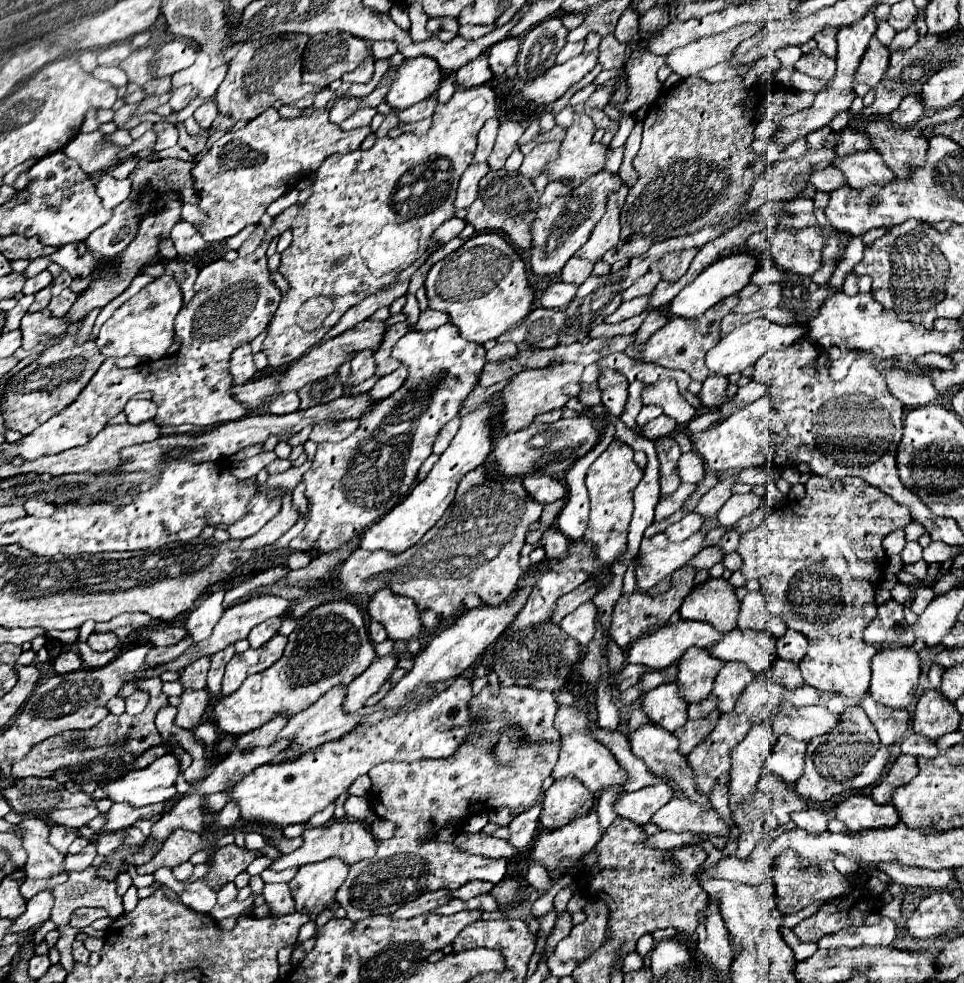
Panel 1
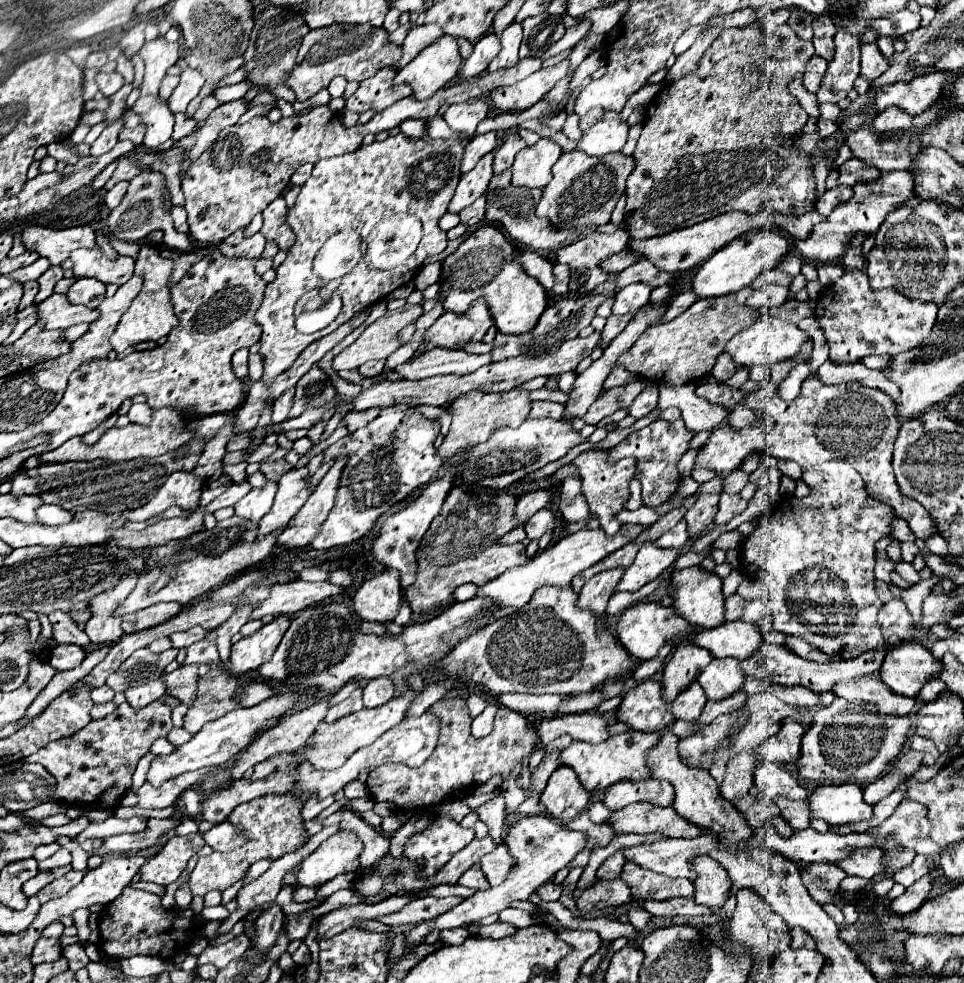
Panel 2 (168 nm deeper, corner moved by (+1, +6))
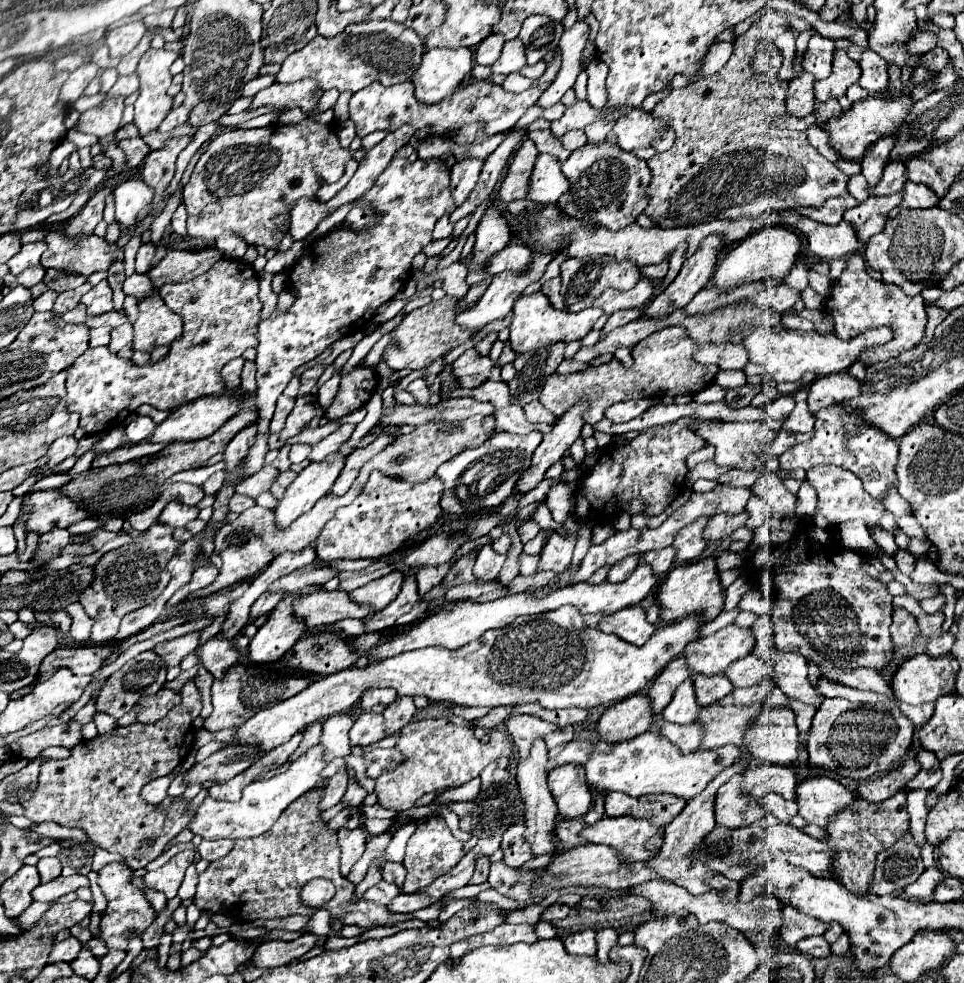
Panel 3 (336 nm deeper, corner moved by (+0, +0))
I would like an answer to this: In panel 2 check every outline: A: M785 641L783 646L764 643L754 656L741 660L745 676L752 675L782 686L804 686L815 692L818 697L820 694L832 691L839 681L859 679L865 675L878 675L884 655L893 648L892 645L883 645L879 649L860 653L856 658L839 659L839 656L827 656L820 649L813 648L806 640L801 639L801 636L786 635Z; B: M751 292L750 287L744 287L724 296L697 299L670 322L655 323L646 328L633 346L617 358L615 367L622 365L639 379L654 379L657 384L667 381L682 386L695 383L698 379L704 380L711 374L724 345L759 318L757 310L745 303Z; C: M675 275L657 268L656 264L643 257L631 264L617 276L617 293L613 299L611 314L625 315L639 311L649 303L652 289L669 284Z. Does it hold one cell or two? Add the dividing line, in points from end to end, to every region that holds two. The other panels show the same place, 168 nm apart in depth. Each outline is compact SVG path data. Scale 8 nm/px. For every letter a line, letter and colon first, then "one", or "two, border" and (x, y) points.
A: two, border (783, 646), (796, 655), (808, 660), (826, 662), (838, 659)
B: one
C: two, border (652, 288), (646, 282), (633, 281), (617, 291)

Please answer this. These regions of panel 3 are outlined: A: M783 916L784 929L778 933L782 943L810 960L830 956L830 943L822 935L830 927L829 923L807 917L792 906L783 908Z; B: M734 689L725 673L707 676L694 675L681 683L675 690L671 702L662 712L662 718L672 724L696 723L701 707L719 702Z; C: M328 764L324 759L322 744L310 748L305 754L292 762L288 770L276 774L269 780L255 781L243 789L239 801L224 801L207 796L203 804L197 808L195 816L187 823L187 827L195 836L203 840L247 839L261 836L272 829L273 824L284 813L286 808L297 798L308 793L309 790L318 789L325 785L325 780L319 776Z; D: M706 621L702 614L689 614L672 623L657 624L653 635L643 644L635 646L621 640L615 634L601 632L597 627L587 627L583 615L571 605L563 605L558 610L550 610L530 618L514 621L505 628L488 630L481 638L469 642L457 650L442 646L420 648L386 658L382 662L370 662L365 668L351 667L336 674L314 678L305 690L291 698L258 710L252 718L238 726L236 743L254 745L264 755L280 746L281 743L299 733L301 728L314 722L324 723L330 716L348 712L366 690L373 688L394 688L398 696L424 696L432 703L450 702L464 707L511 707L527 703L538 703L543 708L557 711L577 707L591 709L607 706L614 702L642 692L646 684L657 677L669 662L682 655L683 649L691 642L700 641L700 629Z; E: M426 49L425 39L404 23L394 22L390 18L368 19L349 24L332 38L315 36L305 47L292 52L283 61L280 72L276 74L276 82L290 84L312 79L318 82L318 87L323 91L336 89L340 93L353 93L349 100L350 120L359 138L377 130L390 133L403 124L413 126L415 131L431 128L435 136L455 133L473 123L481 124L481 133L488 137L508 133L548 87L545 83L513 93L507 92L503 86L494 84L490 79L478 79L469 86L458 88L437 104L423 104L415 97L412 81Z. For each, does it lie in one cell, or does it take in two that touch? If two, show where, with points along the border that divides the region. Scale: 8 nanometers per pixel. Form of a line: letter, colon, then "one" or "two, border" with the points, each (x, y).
A: two, border (821, 935), (812, 934), (804, 936), (793, 948)
B: two, border (693, 677), (694, 695), (697, 703), (702, 706)
C: one
D: one
E: two, border (411, 81), (407, 80), (392, 85), (384, 85), (380, 81), (374, 80), (353, 93)

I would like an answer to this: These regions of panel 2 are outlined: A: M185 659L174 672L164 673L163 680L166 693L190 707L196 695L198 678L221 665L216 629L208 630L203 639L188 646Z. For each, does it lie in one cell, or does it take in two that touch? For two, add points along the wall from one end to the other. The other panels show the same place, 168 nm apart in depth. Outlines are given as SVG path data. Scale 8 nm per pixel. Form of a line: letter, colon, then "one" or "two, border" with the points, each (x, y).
A: two, border (183, 664), (195, 663), (198, 666), (197, 673), (199, 676)

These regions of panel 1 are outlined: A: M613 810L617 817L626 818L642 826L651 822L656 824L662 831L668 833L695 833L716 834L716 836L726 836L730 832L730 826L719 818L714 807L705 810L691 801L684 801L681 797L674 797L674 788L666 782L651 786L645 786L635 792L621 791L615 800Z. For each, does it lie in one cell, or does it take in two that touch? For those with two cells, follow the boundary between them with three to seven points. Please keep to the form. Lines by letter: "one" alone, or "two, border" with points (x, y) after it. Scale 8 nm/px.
A: two, border (673, 797), (649, 819), (650, 821)

